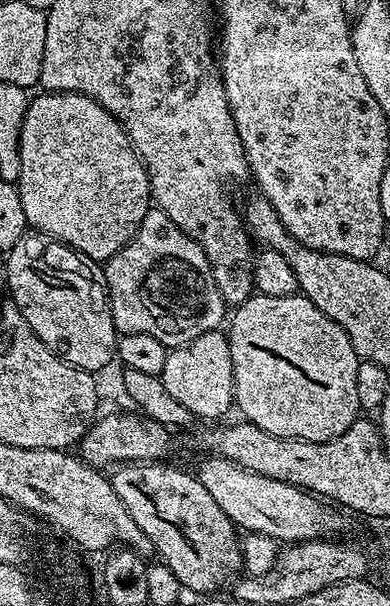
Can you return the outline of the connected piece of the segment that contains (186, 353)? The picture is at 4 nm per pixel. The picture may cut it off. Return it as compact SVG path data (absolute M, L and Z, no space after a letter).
M224 330L208 331L195 341L174 347L169 351L167 361L159 376L161 383L167 385L167 393L179 401L198 420L217 419L234 406L233 362L229 337Z

